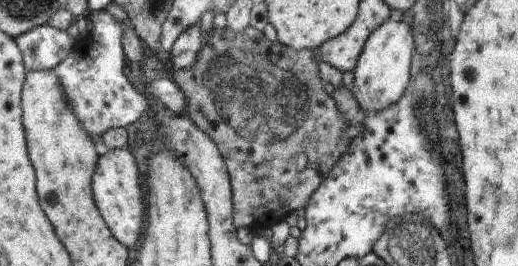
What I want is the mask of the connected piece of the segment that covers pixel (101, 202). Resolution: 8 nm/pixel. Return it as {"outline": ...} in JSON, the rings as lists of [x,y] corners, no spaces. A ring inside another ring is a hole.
{"outline":[[[121,147],[115,150],[104,150],[100,154],[98,164],[95,167],[94,179],[92,180],[92,189],[94,190],[95,204],[99,208],[104,221],[108,221],[108,229],[132,249],[136,241],[140,239],[142,231],[142,217],[144,217],[144,205],[142,205],[142,187],[138,179],[138,171],[132,159],[132,153],[128,148]]]}

